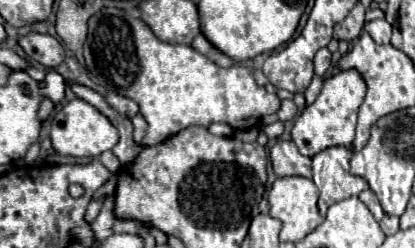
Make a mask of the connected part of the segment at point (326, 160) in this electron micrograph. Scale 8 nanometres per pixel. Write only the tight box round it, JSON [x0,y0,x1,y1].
[312,147,368,215]

